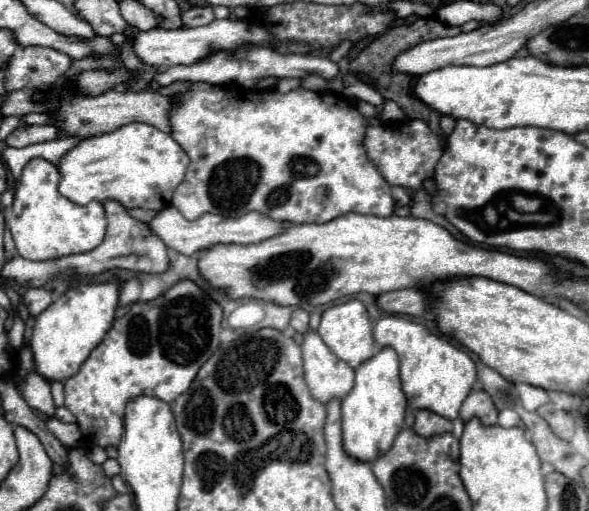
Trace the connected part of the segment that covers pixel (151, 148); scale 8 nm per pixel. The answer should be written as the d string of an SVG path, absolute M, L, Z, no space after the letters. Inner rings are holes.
M135 122L101 136L85 138L79 146L69 150L59 164L59 192L81 206L91 200L105 202L109 198L127 208L163 210L169 206L173 190L181 184L187 164L187 154L171 134Z

